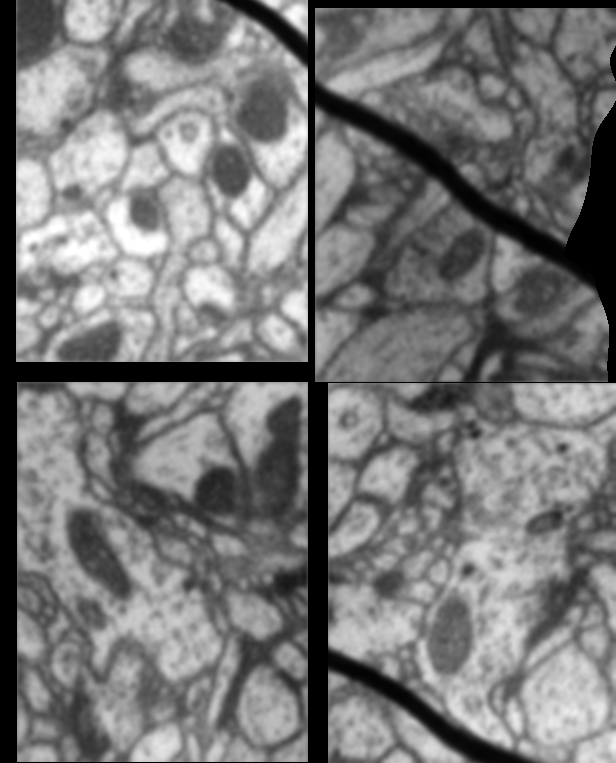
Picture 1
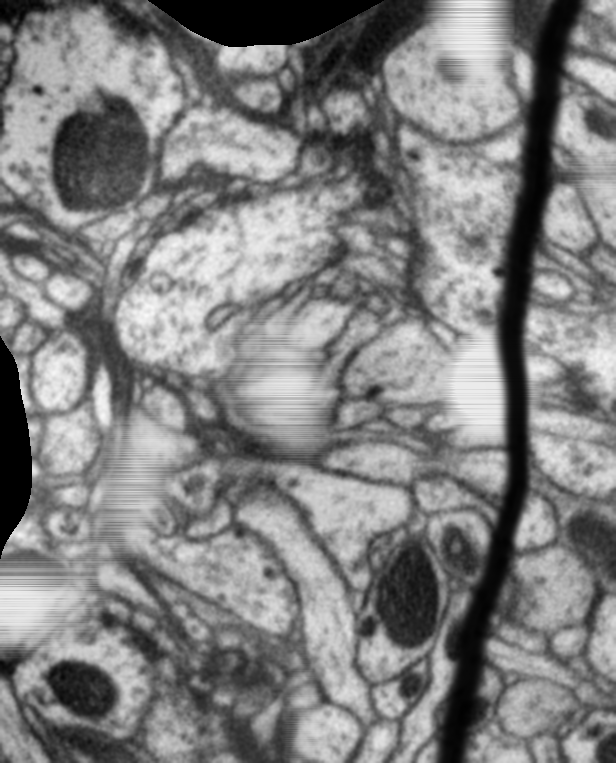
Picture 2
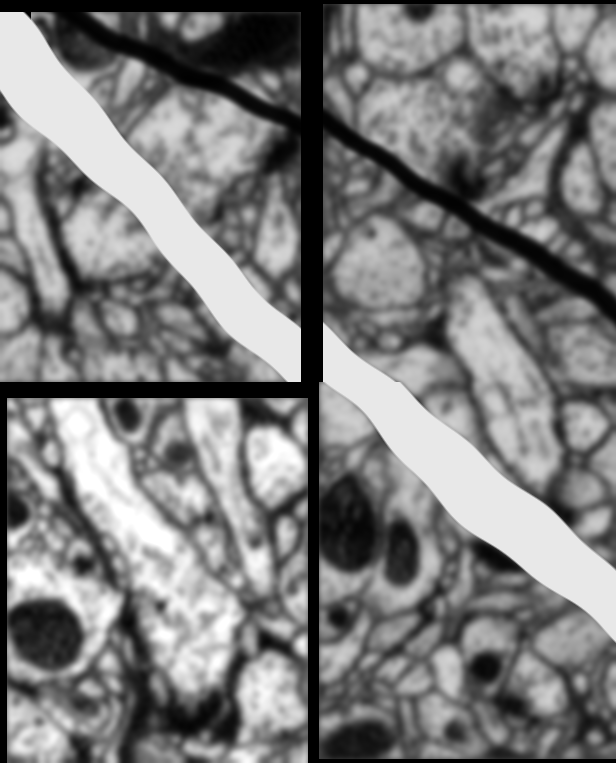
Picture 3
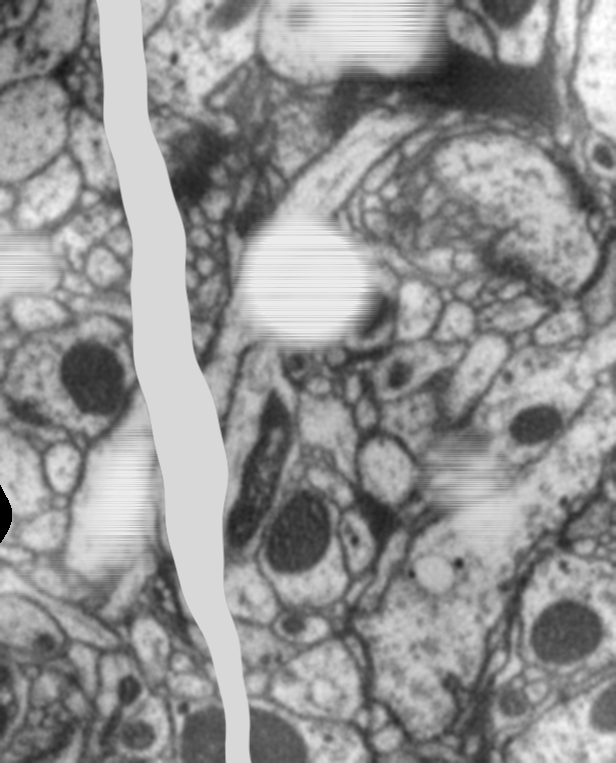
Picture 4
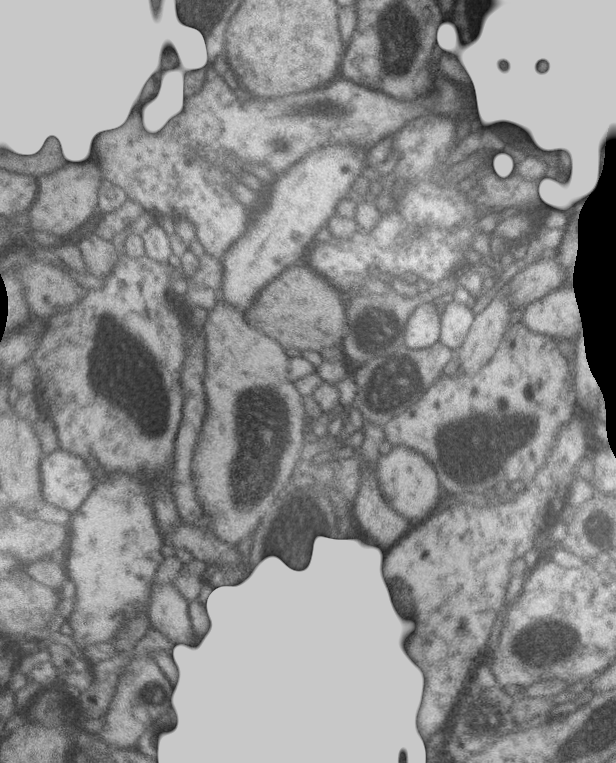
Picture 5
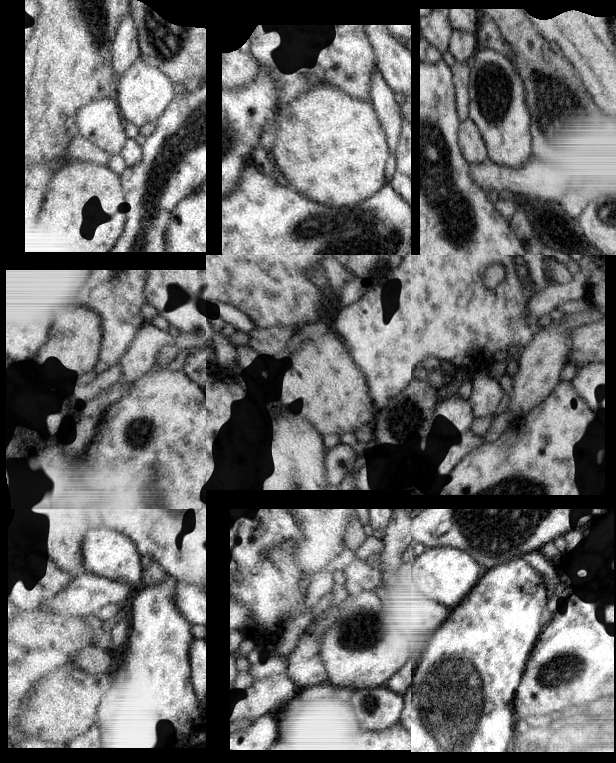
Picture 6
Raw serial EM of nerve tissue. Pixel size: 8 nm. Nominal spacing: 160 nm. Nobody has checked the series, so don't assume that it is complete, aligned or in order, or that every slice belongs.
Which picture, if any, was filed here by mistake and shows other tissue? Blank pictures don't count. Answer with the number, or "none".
none

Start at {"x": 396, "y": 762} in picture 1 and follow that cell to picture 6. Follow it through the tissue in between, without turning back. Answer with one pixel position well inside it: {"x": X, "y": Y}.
{"x": 104, "y": 552}

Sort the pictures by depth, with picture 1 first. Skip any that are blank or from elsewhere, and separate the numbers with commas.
1, 2, 3, 4, 5, 6

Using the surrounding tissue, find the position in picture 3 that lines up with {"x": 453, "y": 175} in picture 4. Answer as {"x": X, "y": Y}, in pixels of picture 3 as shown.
{"x": 232, "y": 133}

